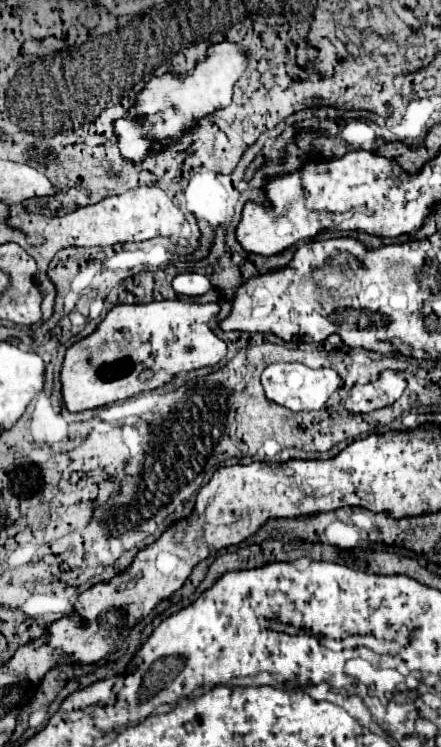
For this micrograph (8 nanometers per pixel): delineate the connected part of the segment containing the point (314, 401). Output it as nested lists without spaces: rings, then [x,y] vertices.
[[[278,362],[278,364],[270,364],[264,374],[262,374],[262,386],[266,390],[266,396],[280,404],[286,406],[290,410],[320,410],[326,400],[330,398],[330,394],[338,388],[340,378],[334,370],[330,368],[320,368],[320,370],[312,370],[304,364],[286,364],[286,362]]]

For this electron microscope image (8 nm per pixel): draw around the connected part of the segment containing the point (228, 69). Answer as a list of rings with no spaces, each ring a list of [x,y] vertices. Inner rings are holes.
[[[222,42],[216,46],[210,46],[208,58],[196,68],[178,78],[174,74],[164,74],[162,78],[154,78],[146,84],[146,88],[140,92],[136,108],[132,108],[130,118],[122,118],[114,124],[116,134],[120,138],[120,152],[124,158],[132,162],[144,160],[152,152],[152,144],[160,142],[172,142],[180,140],[186,128],[192,126],[194,120],[208,116],[216,108],[226,108],[232,100],[232,86],[242,76],[246,68],[246,56],[242,54],[242,48],[232,42]]]

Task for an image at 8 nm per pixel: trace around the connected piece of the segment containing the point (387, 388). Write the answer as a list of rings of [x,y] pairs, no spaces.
[[[392,370],[380,374],[376,382],[354,386],[346,398],[346,410],[352,414],[368,414],[384,406],[392,406],[404,392],[406,380]]]

